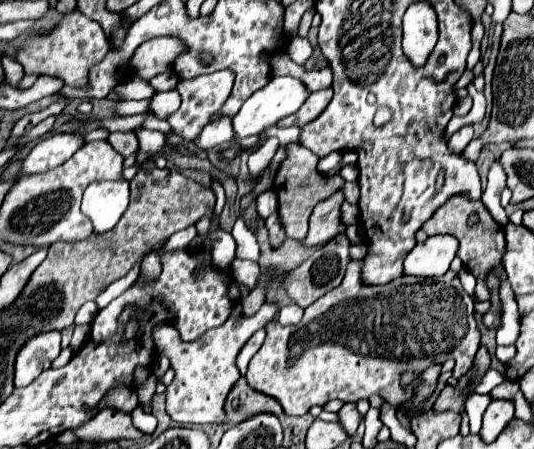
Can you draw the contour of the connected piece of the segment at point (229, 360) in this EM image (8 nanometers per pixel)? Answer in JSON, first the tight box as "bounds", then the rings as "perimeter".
{"bounds":[154,302,278,424],"perimeter":[[[264,302],[264,306],[254,316],[238,316],[228,318],[216,330],[208,330],[204,336],[194,342],[182,342],[180,332],[174,326],[158,324],[154,328],[154,342],[160,354],[170,358],[170,364],[176,372],[172,384],[166,390],[166,410],[172,420],[180,424],[210,424],[224,422],[224,400],[234,382],[240,378],[240,370],[236,366],[236,358],[248,338],[264,328],[272,318],[276,318],[278,306]]]}

